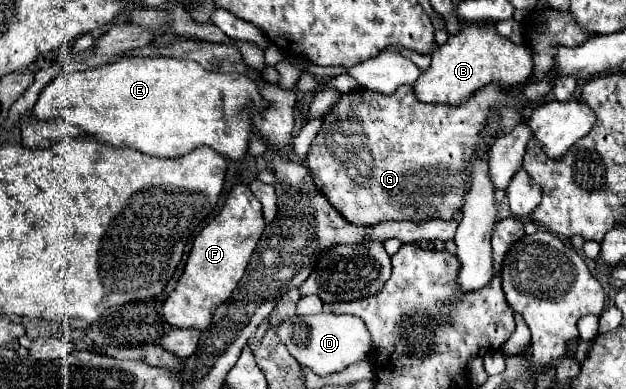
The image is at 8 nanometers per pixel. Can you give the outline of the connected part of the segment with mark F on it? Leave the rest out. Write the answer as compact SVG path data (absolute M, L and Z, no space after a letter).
M237 184L213 222L209 222L195 238L185 272L179 278L177 288L167 296L163 304L163 316L173 328L197 328L205 330L211 324L211 316L219 304L223 304L237 288L249 258L257 246L257 240L265 228L261 202L251 194L245 184Z

